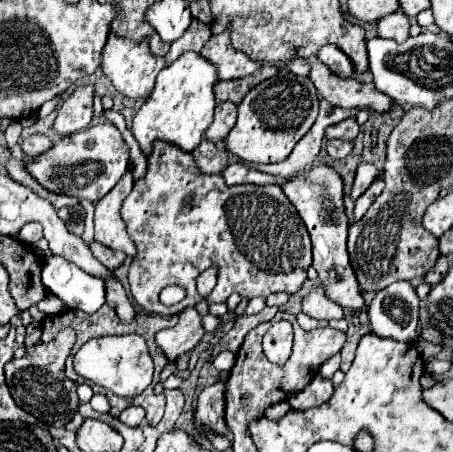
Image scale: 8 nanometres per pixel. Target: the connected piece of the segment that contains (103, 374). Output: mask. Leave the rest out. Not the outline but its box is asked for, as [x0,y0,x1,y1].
[74,335,152,397]

